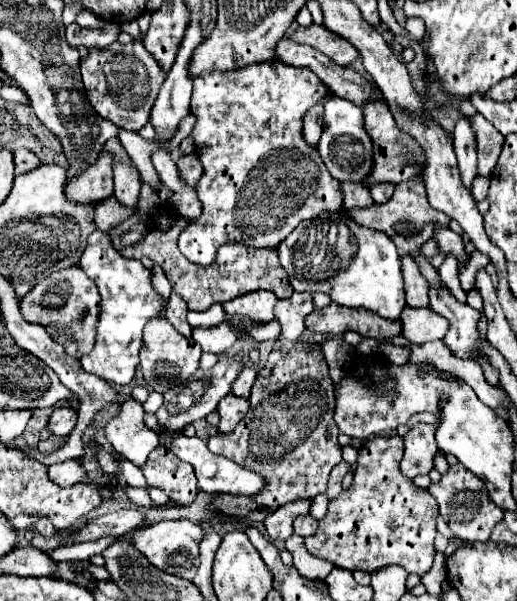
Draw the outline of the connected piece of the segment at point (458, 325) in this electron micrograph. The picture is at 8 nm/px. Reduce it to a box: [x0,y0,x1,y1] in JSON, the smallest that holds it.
[430,288,498,386]

